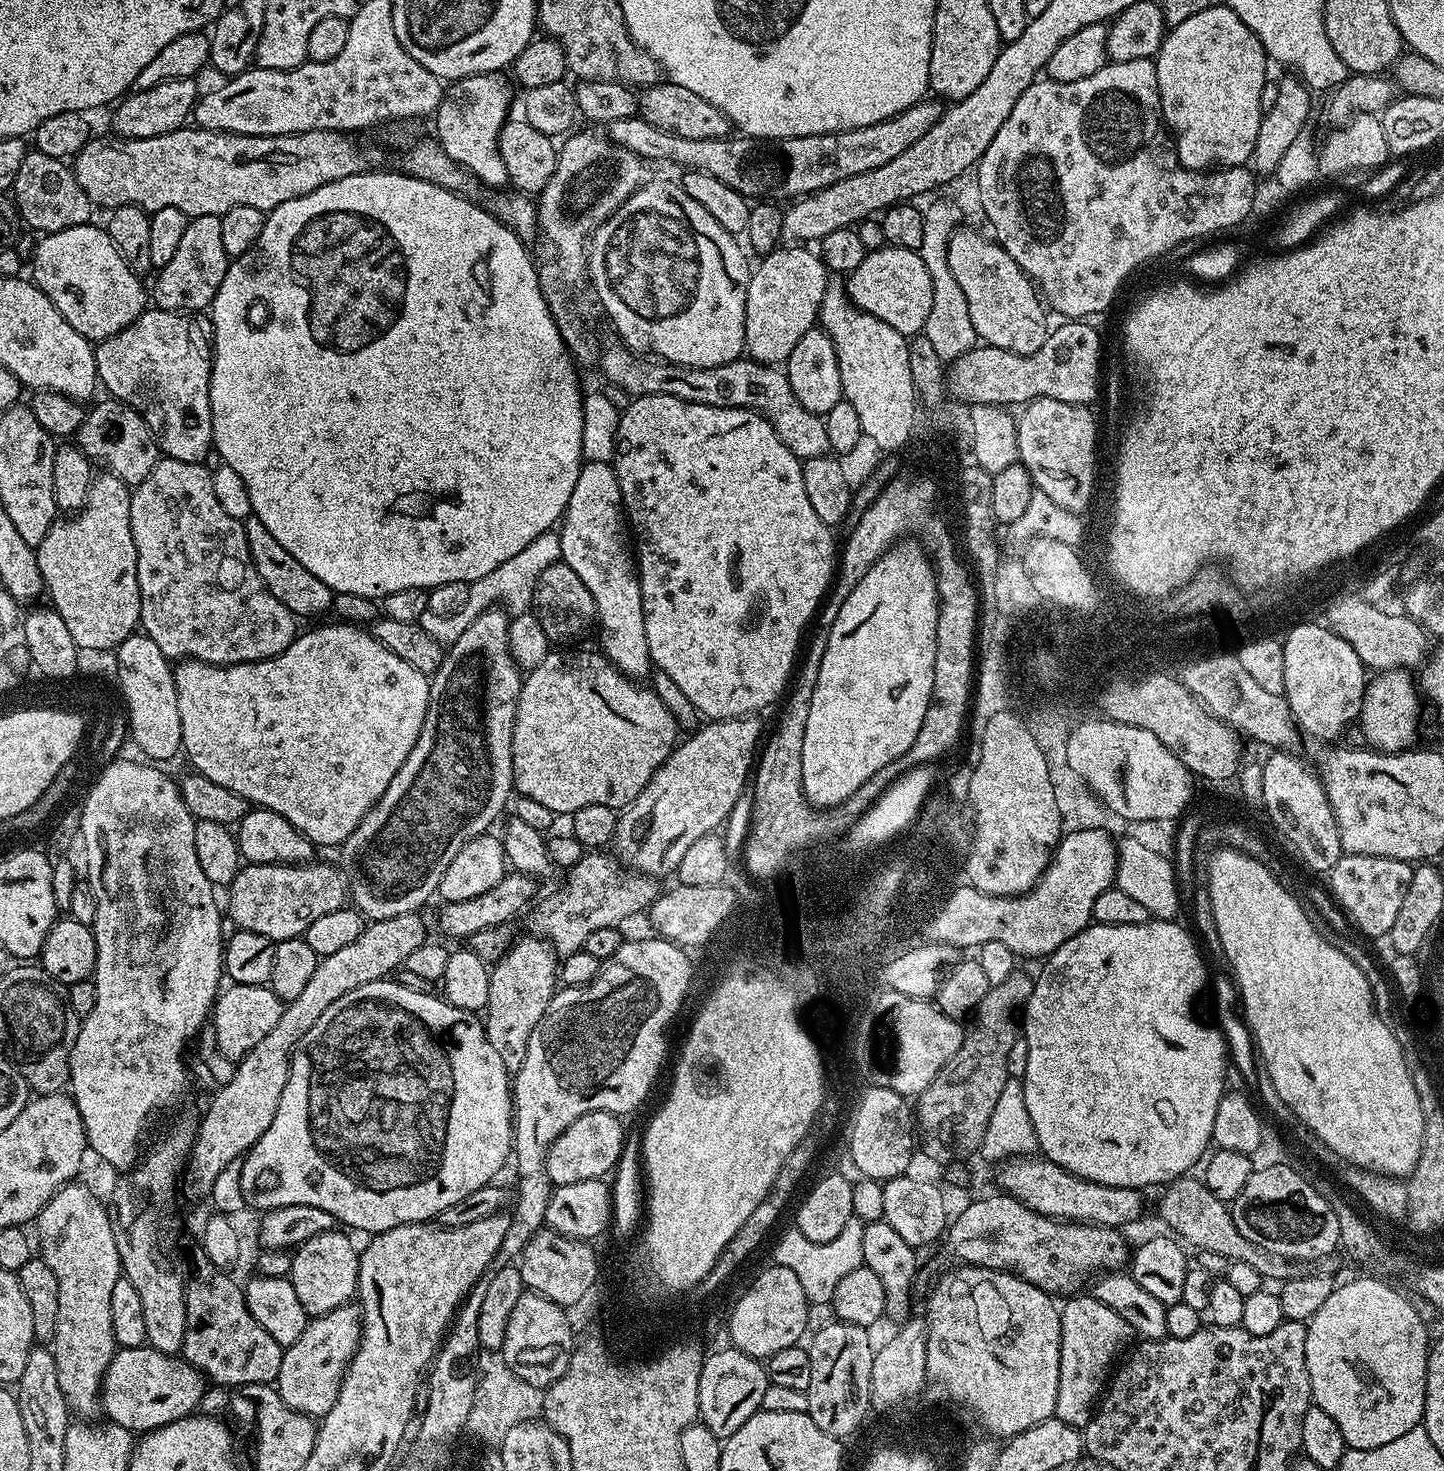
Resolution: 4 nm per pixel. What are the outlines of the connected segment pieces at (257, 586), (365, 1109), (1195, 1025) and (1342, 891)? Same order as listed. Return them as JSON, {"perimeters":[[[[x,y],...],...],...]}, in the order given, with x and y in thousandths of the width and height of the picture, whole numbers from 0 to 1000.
{"perimeters":[[[[111,311],[107,320],[101,322],[98,329],[91,332],[91,341],[90,341],[90,360],[93,363],[93,374],[96,377],[96,401],[97,402],[97,423],[96,426],[99,432],[107,434],[116,446],[117,449],[124,450],[128,447],[132,449],[139,449],[141,451],[172,451],[174,449],[184,449],[188,446],[194,446],[195,442],[202,438],[206,432],[206,419],[203,419],[187,401],[184,401],[184,396],[179,393],[179,387],[173,379],[173,371],[170,368],[170,360],[168,356],[163,354],[159,349],[155,346],[154,341],[150,338],[150,332],[147,330],[147,324],[143,321],[141,315],[132,315],[132,314],[123,314]]],[[[267,665],[256,668],[253,670],[248,670],[248,673],[242,673],[242,676],[237,676],[237,678],[234,678],[234,681],[231,681],[231,684],[229,684],[222,690],[220,695],[217,695],[217,697],[215,697],[215,700],[208,706],[208,709],[205,710],[202,717],[202,724],[201,725],[201,730],[198,736],[198,741],[195,741],[195,749],[193,749],[193,755],[190,757],[190,763],[187,763],[187,768],[184,768],[184,771],[181,771],[181,774],[179,774],[179,776],[171,783],[166,793],[167,810],[169,812],[170,816],[174,820],[175,818],[176,821],[180,821],[179,823],[188,823],[195,821],[195,820],[220,820],[220,823],[226,823],[226,825],[229,825],[236,833],[242,832],[242,833],[238,833],[242,835],[247,835],[249,838],[260,839],[267,838],[271,835],[275,835],[279,832],[289,832],[304,827],[305,825],[309,823],[309,820],[314,820],[319,815],[323,814],[323,812],[328,812],[328,809],[341,804],[346,800],[343,799],[348,795],[349,791],[351,789],[352,791],[355,783],[356,741],[353,738],[353,731],[345,717],[345,714],[342,714],[342,711],[339,711],[339,706],[335,700],[335,693],[330,689],[323,688],[317,684],[311,683],[310,680],[299,674],[284,673],[281,670],[276,669],[274,666]]],[[[800,624],[788,630],[766,630],[765,628],[757,627],[753,631],[750,631],[747,635],[744,635],[744,638],[741,638],[741,640],[733,643],[733,646],[730,646],[728,650],[722,653],[722,655],[723,659],[721,659],[720,664],[719,663],[717,664],[712,682],[708,686],[708,706],[711,708],[711,730],[708,733],[708,736],[709,743],[711,744],[711,757],[713,757],[713,763],[716,763],[716,771],[717,772],[717,776],[722,788],[729,789],[731,791],[735,793],[740,797],[742,797],[745,799],[749,799],[749,801],[754,802],[755,804],[760,804],[766,806],[780,806],[780,808],[788,808],[790,809],[794,808],[794,805],[805,806],[810,802],[815,802],[816,799],[825,797],[826,796],[825,793],[828,791],[830,792],[834,788],[835,784],[839,778],[841,757],[843,757],[843,749],[848,746],[849,742],[848,731],[850,730],[850,726],[852,729],[852,719],[850,717],[849,708],[844,698],[839,697],[839,699],[838,697],[833,696],[828,691],[828,679],[834,674],[834,653],[831,651],[831,644],[825,640],[825,635],[817,629],[817,627],[802,625]]],[[[938,581],[929,581],[928,585],[923,589],[921,593],[922,598],[922,608],[931,622],[947,638],[963,634],[968,618],[971,616],[971,610],[974,610],[974,605],[976,605],[979,588],[974,585],[968,583],[957,583]]]]}

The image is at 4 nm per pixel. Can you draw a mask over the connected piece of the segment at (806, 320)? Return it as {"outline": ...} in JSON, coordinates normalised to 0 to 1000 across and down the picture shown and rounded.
{"outline":[[[553,166],[538,168],[519,187],[515,233],[520,244],[535,249],[544,247],[553,230],[566,220],[575,186],[567,173],[558,169]]]}

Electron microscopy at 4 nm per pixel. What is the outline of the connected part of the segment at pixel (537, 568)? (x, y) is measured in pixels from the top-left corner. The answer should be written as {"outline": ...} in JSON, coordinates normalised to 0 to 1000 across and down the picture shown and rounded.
{"outline":[[[377,362],[373,366],[370,366],[363,374],[359,377],[356,377],[351,382],[348,382],[344,387],[341,387],[339,390],[335,391],[325,397],[323,402],[323,409],[320,413],[310,419],[306,419],[302,416],[294,416],[289,419],[289,423],[294,428],[300,431],[305,430],[313,430],[312,432],[316,432],[322,430],[327,424],[328,420],[337,416],[339,413],[350,410],[350,414],[354,418],[365,417],[369,411],[370,407],[371,398],[373,392],[380,385],[386,383],[389,379],[389,365],[384,362]]]}

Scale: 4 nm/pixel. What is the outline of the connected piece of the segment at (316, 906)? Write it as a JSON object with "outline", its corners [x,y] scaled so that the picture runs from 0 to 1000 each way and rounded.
{"outline":[[[170,587],[166,593],[157,602],[157,622],[161,623],[164,632],[181,635],[189,640],[210,637],[215,627],[223,624],[223,621],[229,621],[229,619],[239,617],[242,609],[240,598],[232,587],[219,587]]]}

